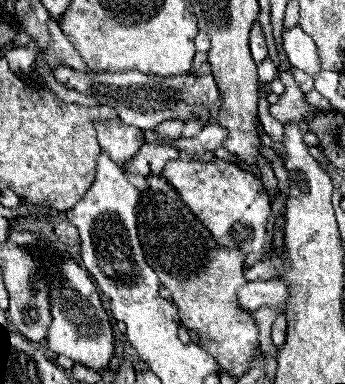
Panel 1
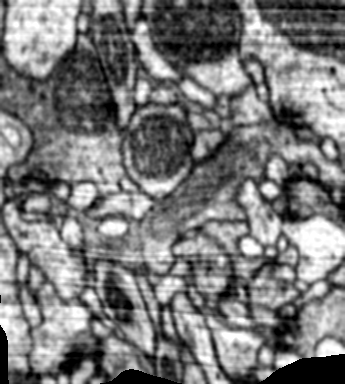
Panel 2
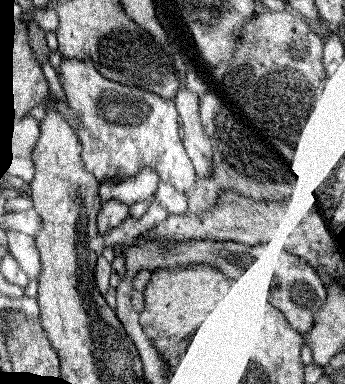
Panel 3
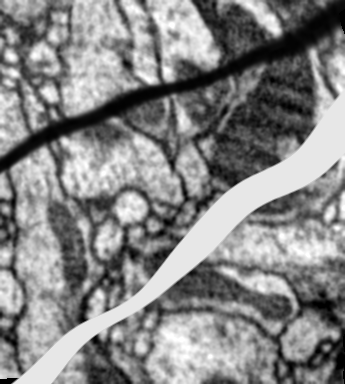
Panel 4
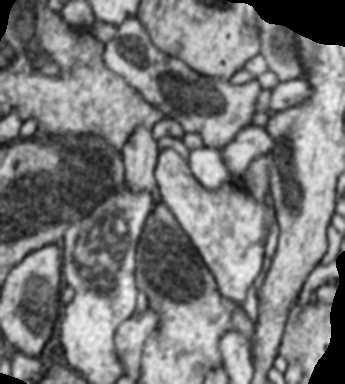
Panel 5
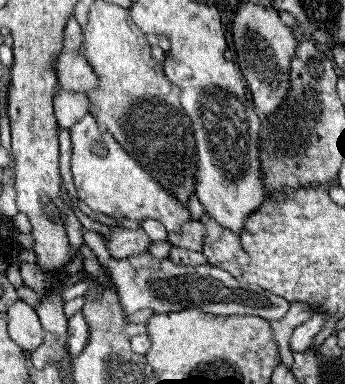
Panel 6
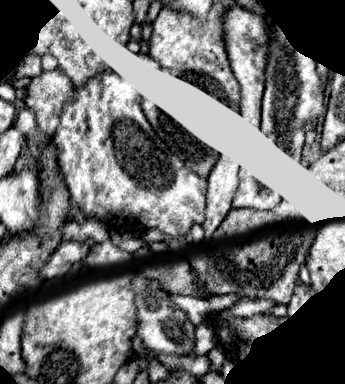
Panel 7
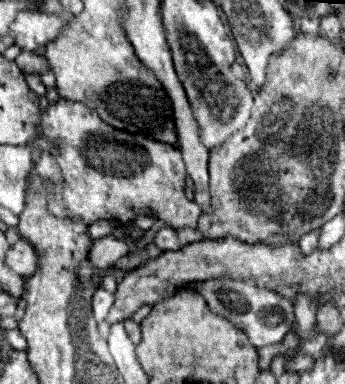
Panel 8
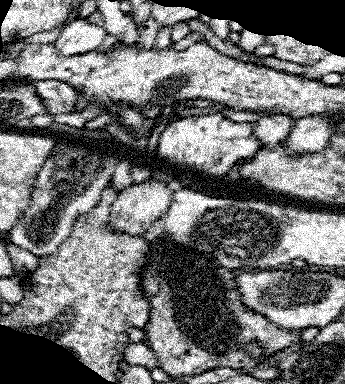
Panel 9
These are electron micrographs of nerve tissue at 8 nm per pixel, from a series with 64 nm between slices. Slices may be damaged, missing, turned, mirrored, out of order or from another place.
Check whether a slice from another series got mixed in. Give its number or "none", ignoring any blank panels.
2

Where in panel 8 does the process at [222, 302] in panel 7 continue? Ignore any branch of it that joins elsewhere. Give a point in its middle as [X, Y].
[307, 245]

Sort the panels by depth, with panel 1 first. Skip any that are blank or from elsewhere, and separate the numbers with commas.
1, 6, 9, 5, 4, 3, 8, 7

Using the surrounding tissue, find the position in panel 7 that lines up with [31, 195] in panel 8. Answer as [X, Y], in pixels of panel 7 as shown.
[59, 132]

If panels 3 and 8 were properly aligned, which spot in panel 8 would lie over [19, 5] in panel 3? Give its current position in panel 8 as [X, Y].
[15, 49]

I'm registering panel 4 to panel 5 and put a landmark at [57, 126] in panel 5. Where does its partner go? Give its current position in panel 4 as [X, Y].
[304, 214]

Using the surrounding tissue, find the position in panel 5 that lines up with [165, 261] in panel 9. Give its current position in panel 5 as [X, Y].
[91, 168]

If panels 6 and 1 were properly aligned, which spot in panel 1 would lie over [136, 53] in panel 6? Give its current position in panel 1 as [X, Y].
[208, 327]

